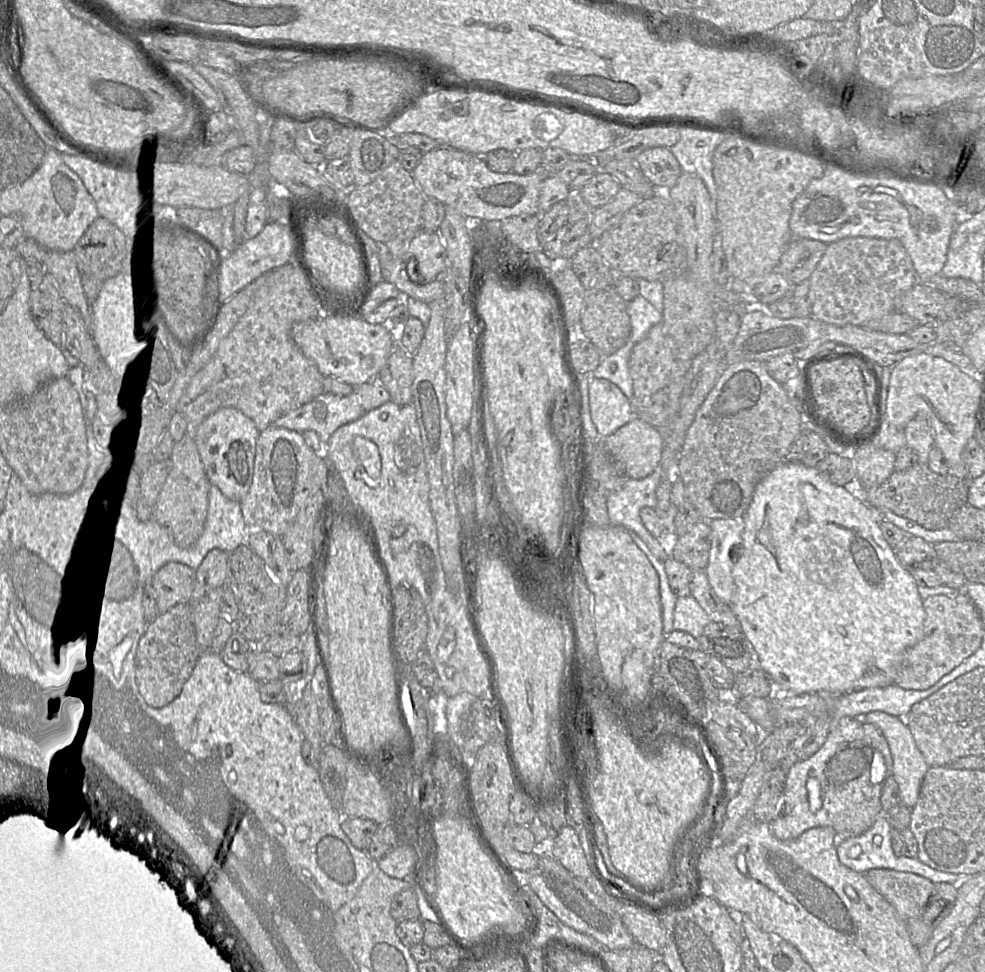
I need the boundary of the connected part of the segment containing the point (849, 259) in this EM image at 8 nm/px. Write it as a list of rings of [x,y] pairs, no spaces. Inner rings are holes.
[[[848,237],[828,244],[809,280],[814,292],[812,317],[838,326],[862,326],[893,312],[895,299],[919,282],[899,240],[867,237]]]

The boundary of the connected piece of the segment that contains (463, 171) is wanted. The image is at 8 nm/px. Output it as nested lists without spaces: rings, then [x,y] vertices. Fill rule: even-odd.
[[[438,146],[437,148],[431,150],[431,151],[423,153],[423,156],[422,156],[421,160],[419,161],[418,165],[412,171],[412,175],[427,198],[437,198],[445,206],[453,207],[454,209],[456,209],[458,212],[460,212],[462,215],[464,215],[466,218],[468,218],[471,221],[482,221],[483,223],[485,223],[485,222],[501,222],[504,219],[514,217],[514,216],[519,216],[522,214],[527,214],[527,215],[539,214],[538,213],[538,197],[539,197],[539,191],[540,191],[540,184],[541,184],[542,180],[544,179],[545,175],[547,175],[548,173],[543,172],[542,170],[536,170],[527,175],[518,175],[513,172],[497,173],[497,172],[492,171],[487,166],[485,161],[483,161],[480,158],[477,158],[471,154],[478,154],[478,153],[467,153],[467,152],[458,150],[456,148],[450,147],[450,146]]]

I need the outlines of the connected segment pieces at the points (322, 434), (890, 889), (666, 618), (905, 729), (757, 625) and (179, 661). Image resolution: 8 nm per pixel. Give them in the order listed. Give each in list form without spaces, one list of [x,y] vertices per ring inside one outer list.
[[[375,378],[369,382],[353,386],[353,391],[346,396],[322,393],[310,402],[278,417],[272,425],[298,432],[313,430],[322,441],[324,450],[327,441],[340,426],[359,419],[370,410],[380,407],[389,400],[391,400],[390,393],[385,386]]]
[[[873,868],[863,875],[906,922],[921,917],[935,886],[918,874],[886,868]]]
[[[628,530],[630,537],[637,547],[646,555],[659,577],[659,592],[662,604],[663,632],[665,635],[673,630],[673,614],[677,596],[673,593],[668,575],[665,570],[664,561],[658,559],[642,539],[632,530]]]
[[[881,711],[869,712],[859,719],[877,726],[882,731],[892,755],[892,777],[898,783],[900,803],[912,809],[918,801],[922,781],[930,766],[917,747],[909,727],[902,718],[897,718]]]
[[[800,463],[778,464],[755,487],[750,505],[742,516],[744,531],[742,546],[736,553],[738,559],[732,569],[736,590],[730,607],[757,654],[758,665],[775,685],[774,695],[819,691],[845,694],[859,689],[890,686],[894,684],[904,652],[923,638],[926,613],[918,585],[912,574],[898,561],[895,550],[884,539],[877,513],[864,501],[859,489],[835,485],[825,479],[817,468]]]
[[[190,602],[180,603],[160,613],[139,640],[135,656],[135,676],[143,699],[152,707],[161,708],[172,702],[191,676],[202,653],[196,638]]]

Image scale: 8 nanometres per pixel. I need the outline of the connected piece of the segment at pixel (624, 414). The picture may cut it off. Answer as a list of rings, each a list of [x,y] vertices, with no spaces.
[[[594,378],[589,382],[592,420],[602,437],[608,437],[634,418],[632,402],[613,382]]]

